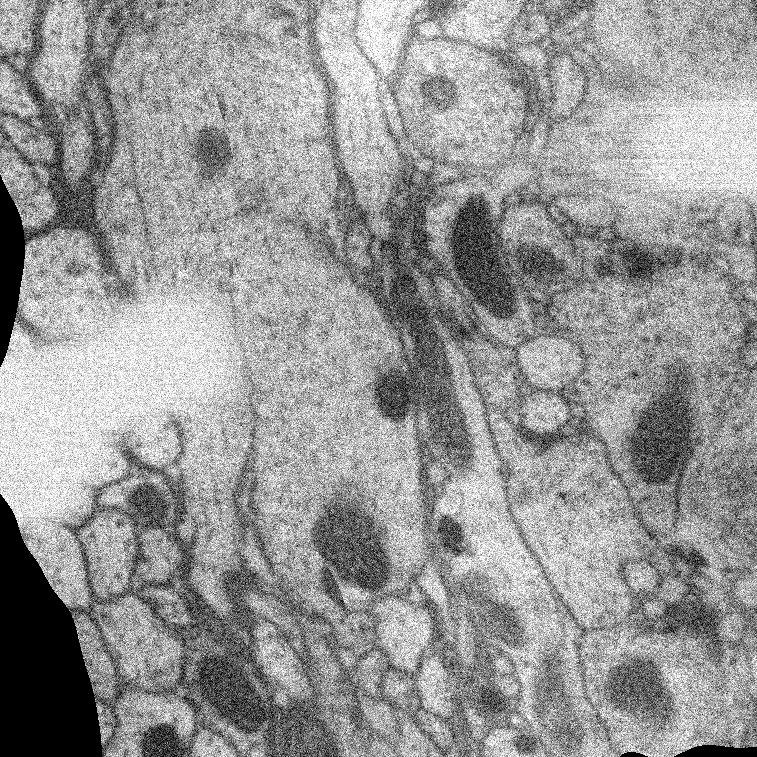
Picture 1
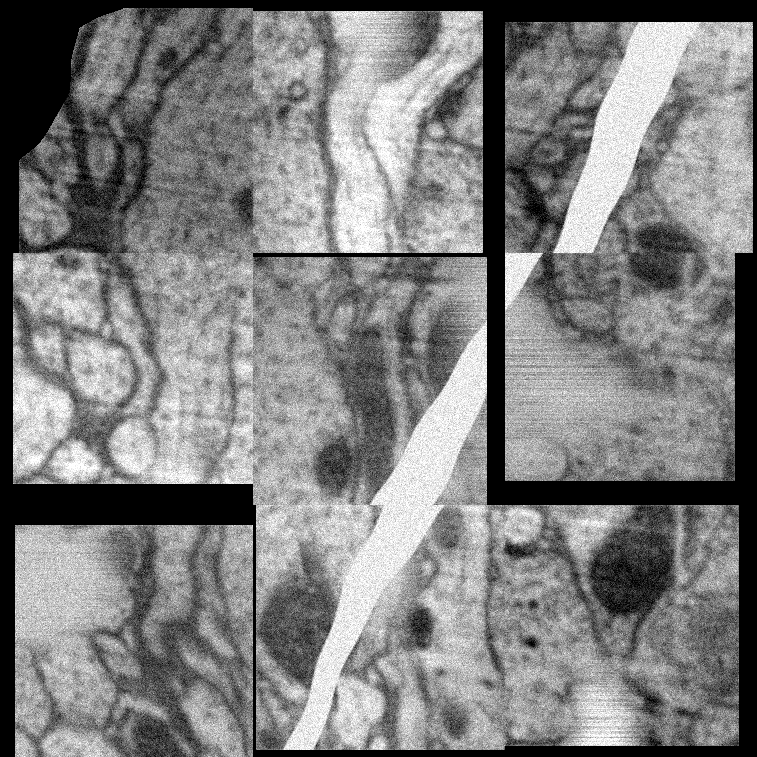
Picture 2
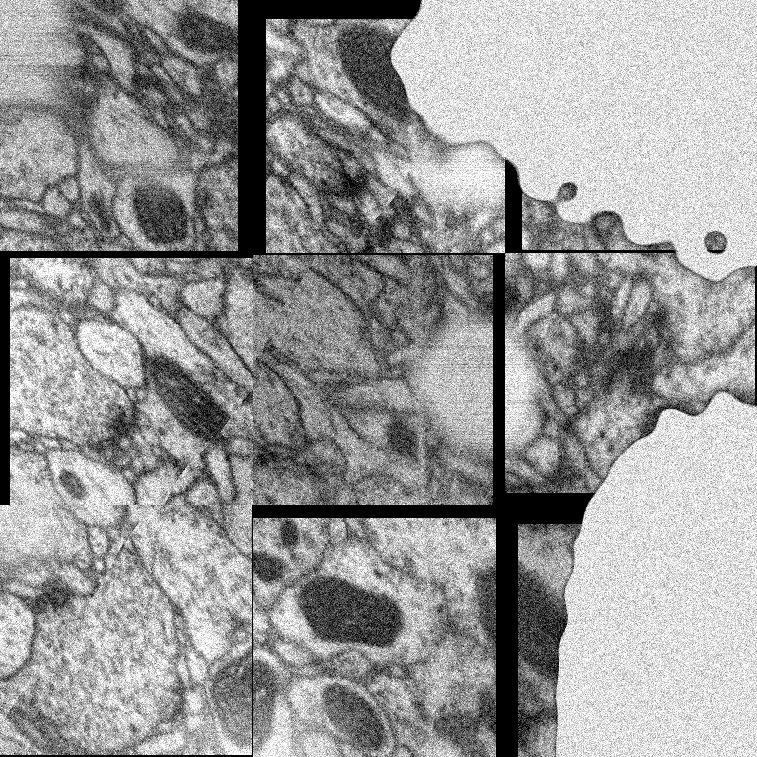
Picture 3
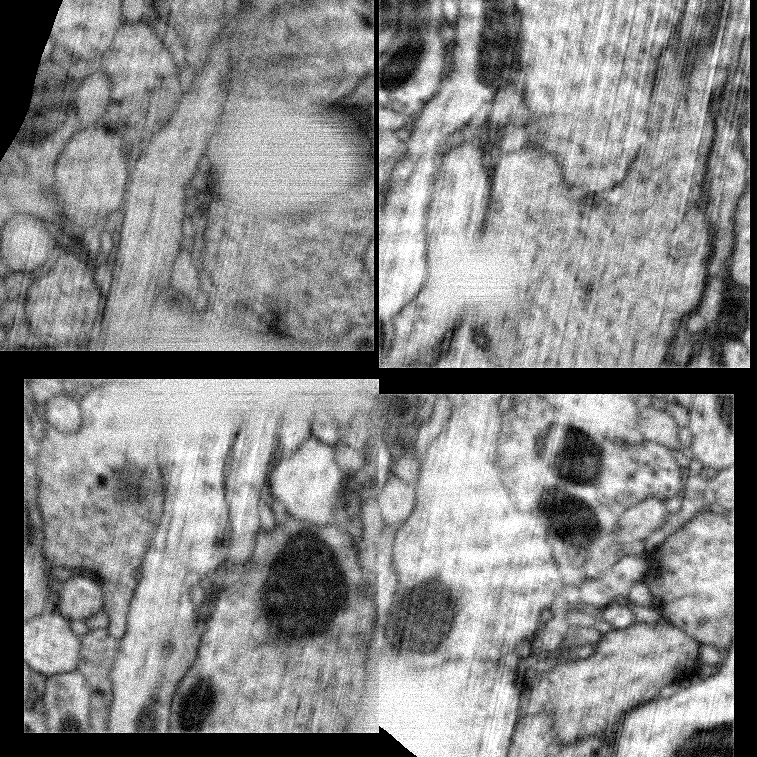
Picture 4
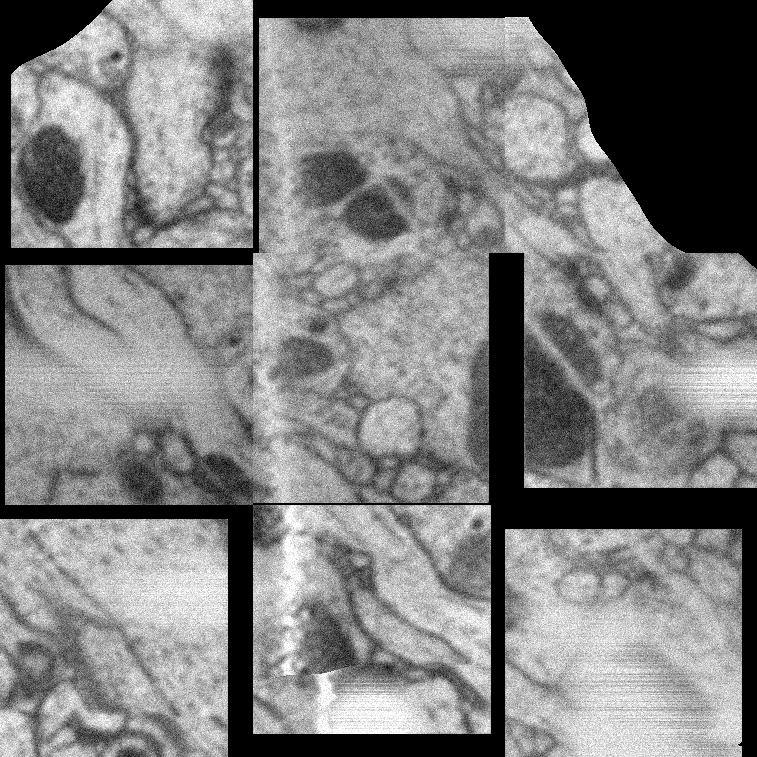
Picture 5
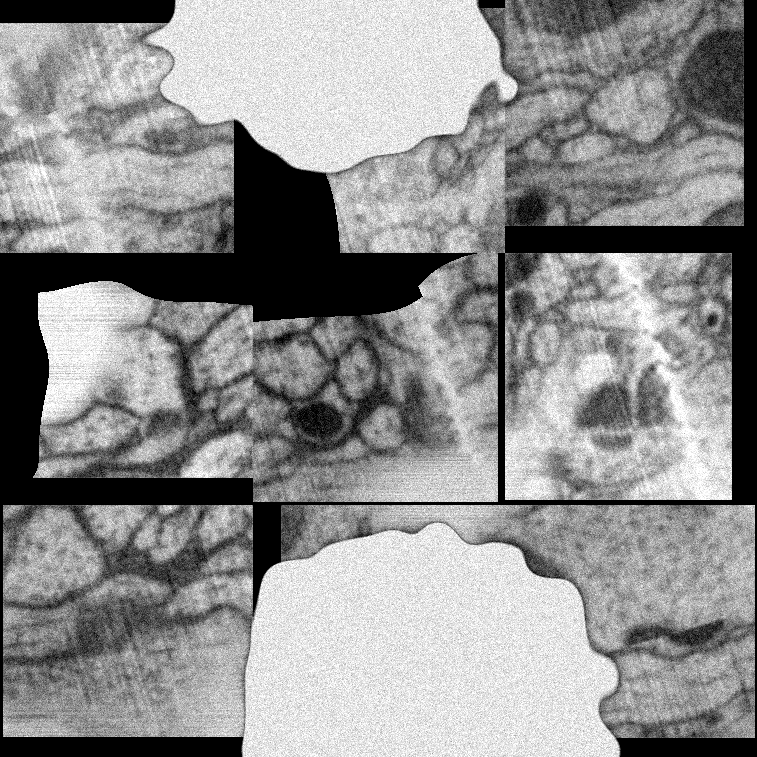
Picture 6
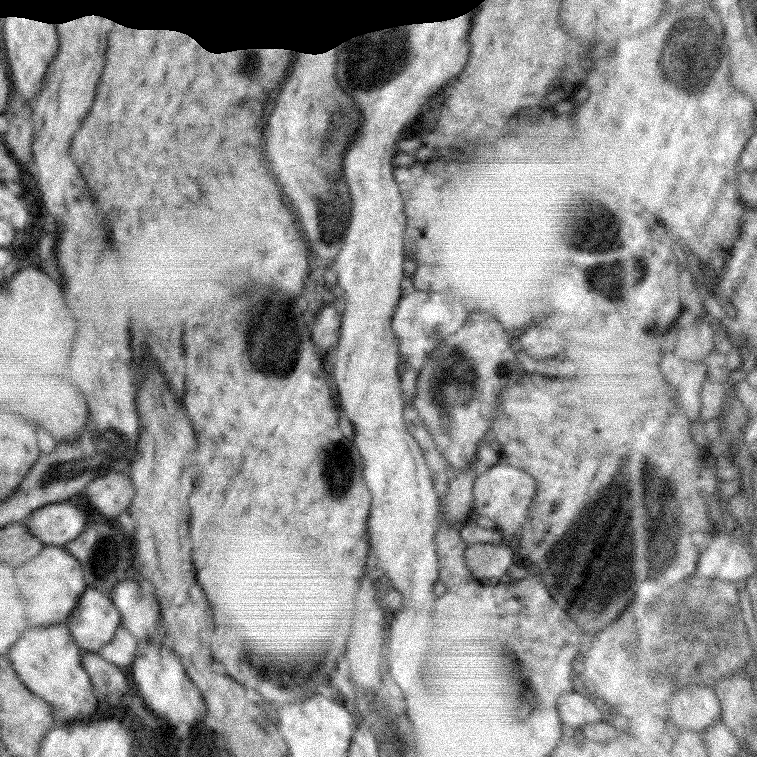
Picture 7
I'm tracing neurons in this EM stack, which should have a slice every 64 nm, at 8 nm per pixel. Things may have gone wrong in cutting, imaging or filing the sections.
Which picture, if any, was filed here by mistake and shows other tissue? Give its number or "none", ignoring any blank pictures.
3

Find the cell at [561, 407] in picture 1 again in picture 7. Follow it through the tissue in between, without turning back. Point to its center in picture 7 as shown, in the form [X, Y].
[487, 561]

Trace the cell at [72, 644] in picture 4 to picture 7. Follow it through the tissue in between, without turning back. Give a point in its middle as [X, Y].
[504, 495]

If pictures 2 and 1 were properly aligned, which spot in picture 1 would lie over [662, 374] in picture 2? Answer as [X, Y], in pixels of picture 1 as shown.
[669, 254]

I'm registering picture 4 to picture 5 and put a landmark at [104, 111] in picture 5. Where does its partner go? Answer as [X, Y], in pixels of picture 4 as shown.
[621, 749]

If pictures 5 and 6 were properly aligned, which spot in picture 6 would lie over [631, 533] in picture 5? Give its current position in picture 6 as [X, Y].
[475, 203]

